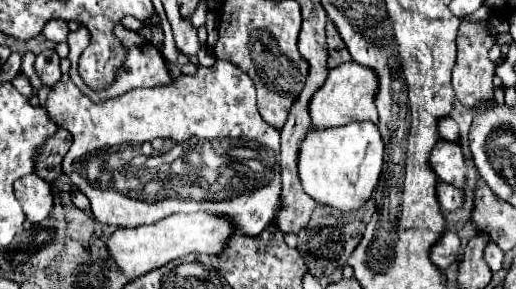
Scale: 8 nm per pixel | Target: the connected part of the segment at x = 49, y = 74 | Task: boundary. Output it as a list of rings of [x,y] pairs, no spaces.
[[[43,50],[37,60],[35,60],[35,70],[41,78],[41,82],[45,86],[53,86],[59,82],[61,78],[61,70],[59,70],[59,56],[55,50]]]

